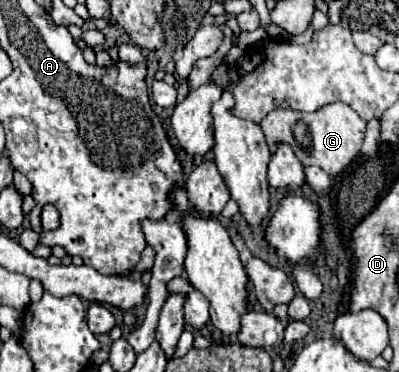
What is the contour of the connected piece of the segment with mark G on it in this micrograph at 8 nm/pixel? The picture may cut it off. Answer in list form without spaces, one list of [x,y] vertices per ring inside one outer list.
[[[330,103],[314,113],[302,113],[302,111],[290,111],[290,109],[274,109],[270,111],[264,121],[260,123],[262,133],[266,135],[266,143],[270,151],[274,153],[274,145],[282,141],[282,145],[290,145],[300,159],[304,167],[316,165],[324,169],[330,177],[342,173],[358,155],[362,141],[364,141],[364,131],[366,131],[366,121],[360,119],[360,115],[348,107],[346,103]]]

